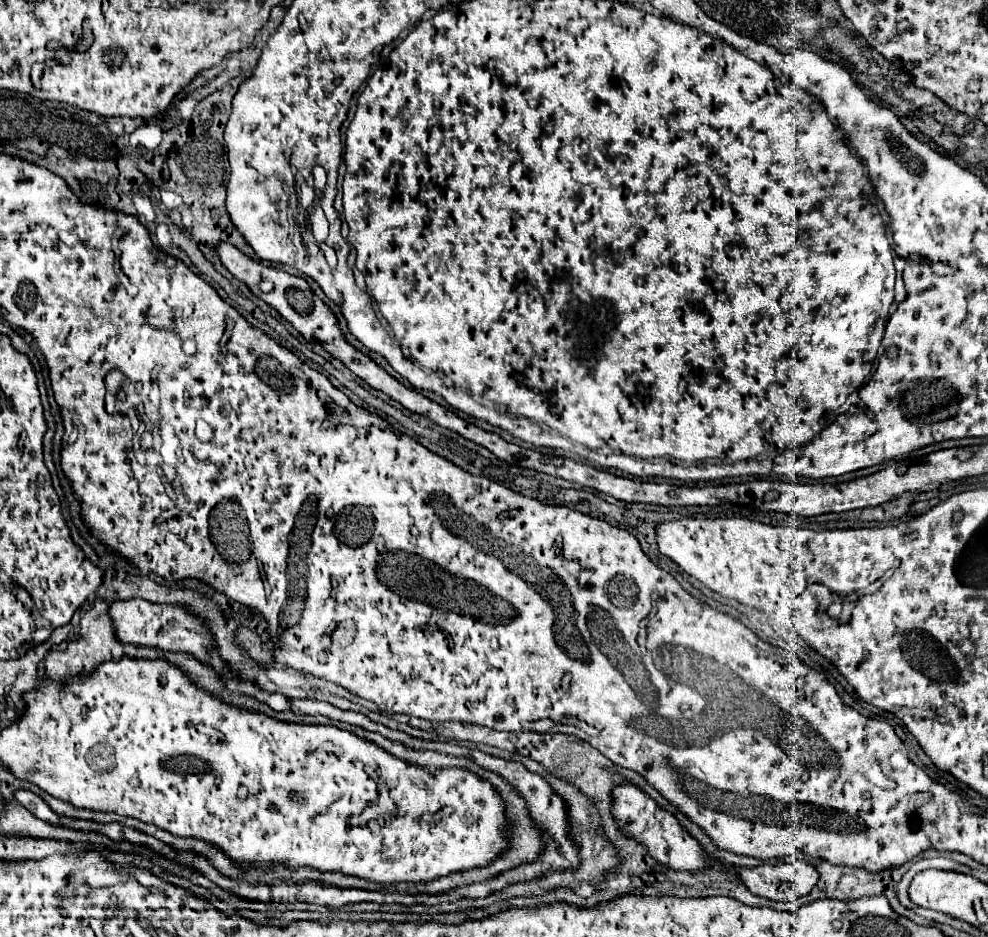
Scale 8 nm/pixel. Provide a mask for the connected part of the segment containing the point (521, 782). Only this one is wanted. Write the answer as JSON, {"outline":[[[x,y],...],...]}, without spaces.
{"outline":[[[454,745],[454,753],[452,751],[444,751],[444,753],[450,753],[456,757],[468,757],[472,759],[476,765],[484,767],[484,769],[490,769],[490,771],[496,771],[500,773],[502,777],[506,777],[518,791],[520,795],[528,801],[530,805],[530,811],[532,811],[532,817],[538,825],[542,825],[544,829],[544,841],[546,841],[546,851],[542,855],[542,859],[538,863],[532,863],[532,865],[524,865],[524,867],[516,867],[512,871],[506,871],[486,883],[476,883],[476,885],[470,885],[470,887],[460,887],[460,889],[454,889],[454,891],[448,891],[448,893],[442,893],[444,901],[458,901],[462,897],[468,897],[468,899],[478,899],[478,897],[488,897],[496,891],[502,891],[506,889],[508,885],[512,883],[518,883],[518,881],[532,881],[532,879],[542,879],[548,875],[548,871],[568,871],[568,869],[576,869],[580,865],[580,845],[572,839],[572,833],[568,833],[566,829],[566,815],[568,815],[568,805],[566,801],[554,793],[554,789],[546,783],[546,779],[542,779],[540,775],[528,771],[522,763],[518,761],[506,761],[506,759],[498,759],[498,757],[492,757],[492,755],[486,755],[482,753],[480,749],[468,749],[464,745]]]}

